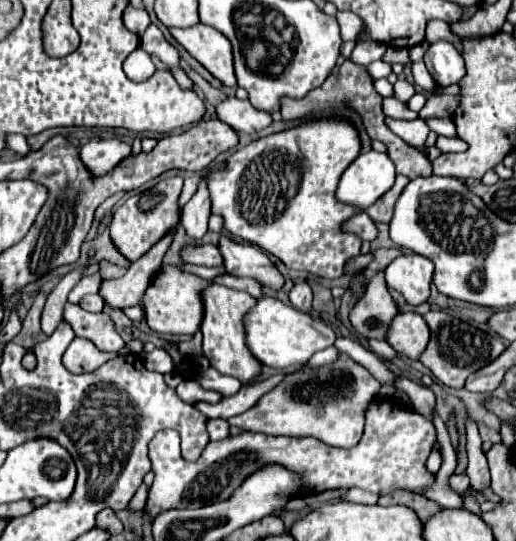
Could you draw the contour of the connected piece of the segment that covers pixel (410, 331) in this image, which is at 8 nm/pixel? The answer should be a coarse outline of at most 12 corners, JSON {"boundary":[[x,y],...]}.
{"boundary":[[400,313],[386,339],[400,355],[420,359],[430,329],[422,315]]}

